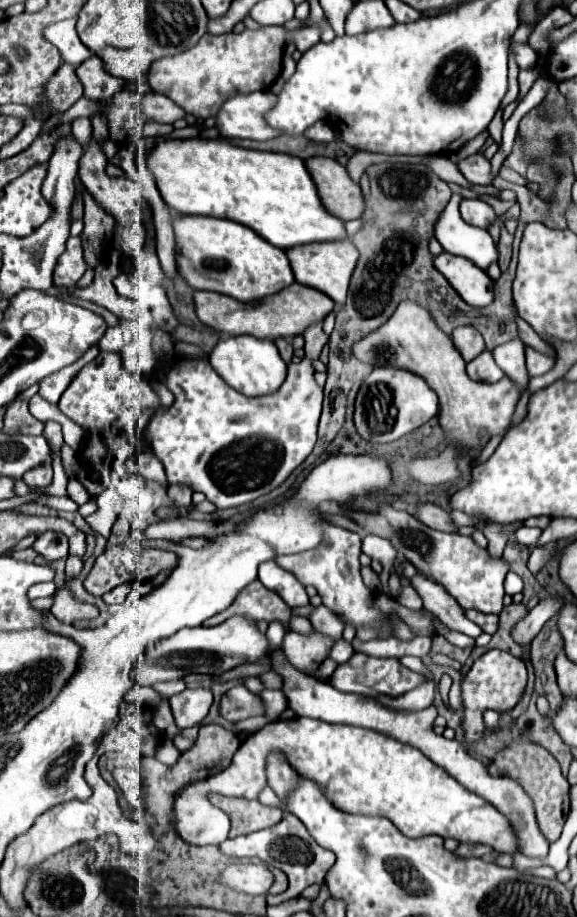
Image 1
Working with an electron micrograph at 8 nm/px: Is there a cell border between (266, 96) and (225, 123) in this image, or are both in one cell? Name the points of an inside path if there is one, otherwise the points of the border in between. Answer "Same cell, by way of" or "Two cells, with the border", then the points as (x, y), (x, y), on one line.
Same cell, by way of (229, 124)

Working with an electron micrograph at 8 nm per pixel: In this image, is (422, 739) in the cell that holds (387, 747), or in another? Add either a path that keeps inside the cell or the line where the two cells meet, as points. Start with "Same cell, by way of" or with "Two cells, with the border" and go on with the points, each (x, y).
Two cells, with the border (376, 732), (388, 734), (392, 738), (397, 738), (406, 744), (411, 744), (429, 758)

